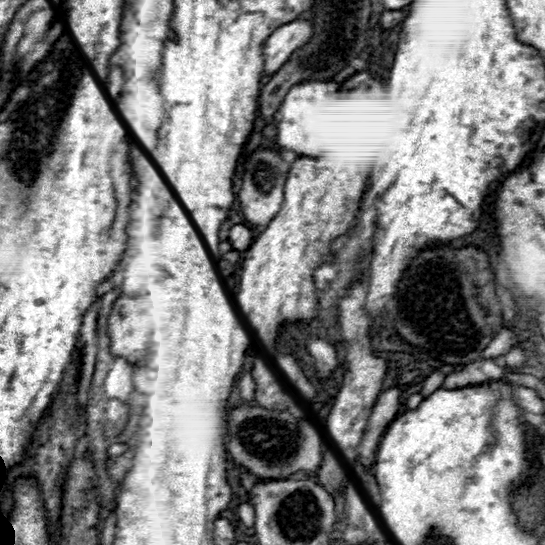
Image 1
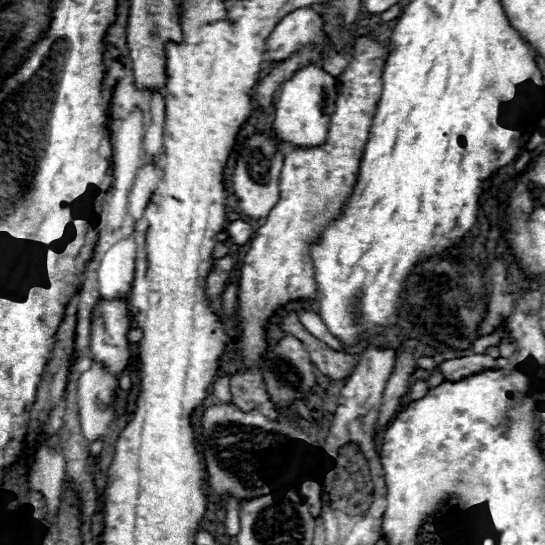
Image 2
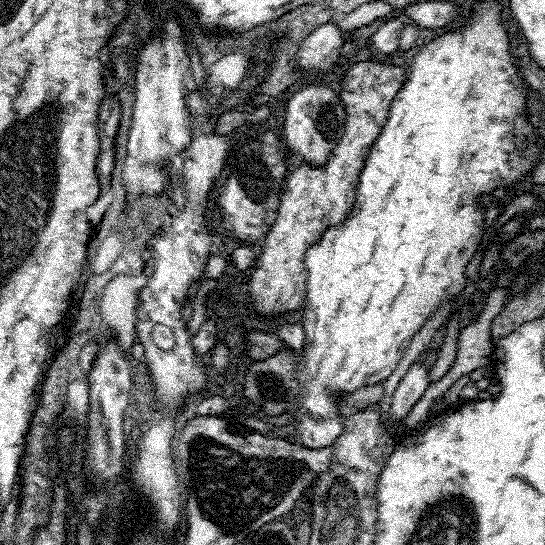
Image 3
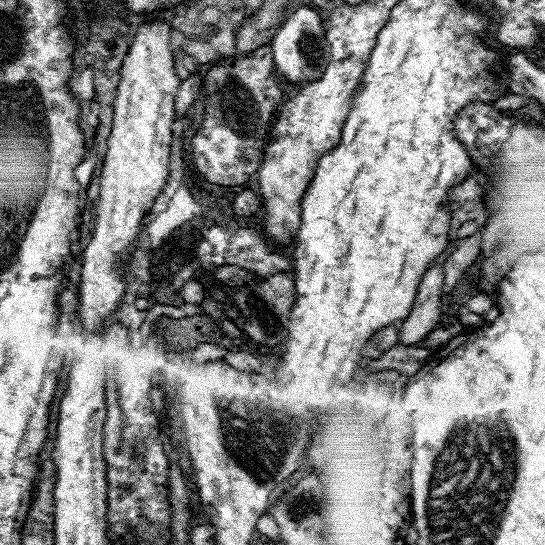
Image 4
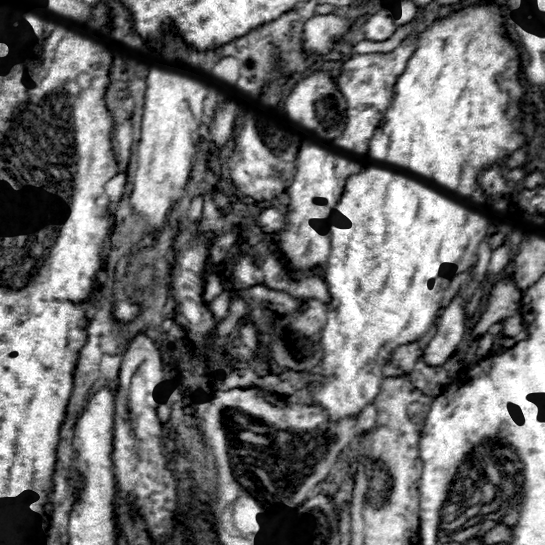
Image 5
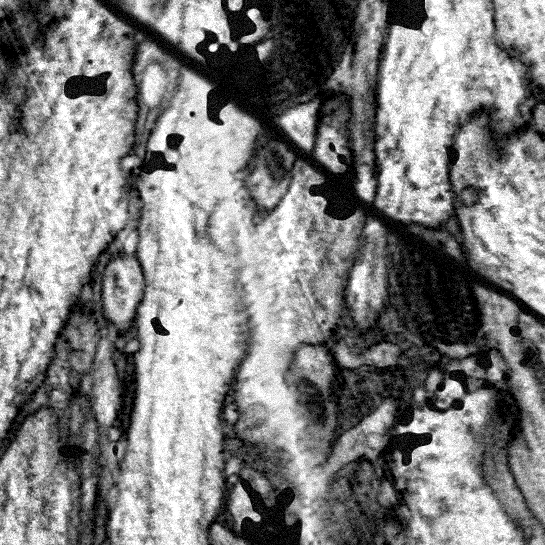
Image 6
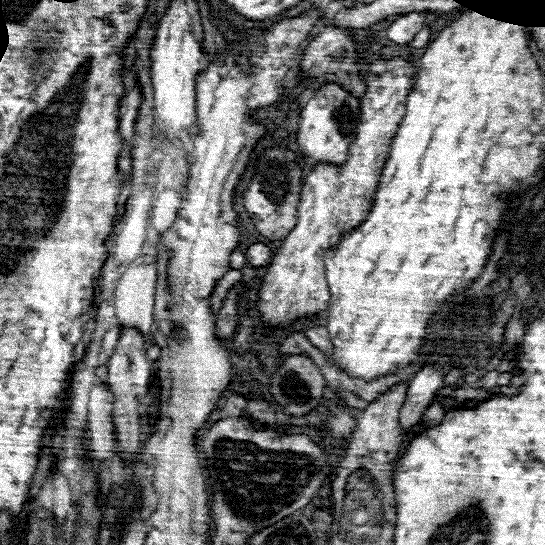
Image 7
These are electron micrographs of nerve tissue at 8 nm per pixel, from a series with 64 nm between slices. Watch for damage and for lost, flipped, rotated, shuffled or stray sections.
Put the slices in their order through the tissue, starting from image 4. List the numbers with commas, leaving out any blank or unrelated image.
4, 5, 3, 7, 2, 1, 6

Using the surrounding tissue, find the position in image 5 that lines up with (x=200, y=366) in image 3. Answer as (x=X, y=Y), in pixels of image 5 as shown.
(x=231, y=338)

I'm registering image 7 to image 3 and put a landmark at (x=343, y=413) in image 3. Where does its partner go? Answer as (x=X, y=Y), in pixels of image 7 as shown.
(x=361, y=407)

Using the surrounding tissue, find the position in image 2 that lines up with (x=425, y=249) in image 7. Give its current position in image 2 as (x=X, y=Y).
(x=406, y=221)

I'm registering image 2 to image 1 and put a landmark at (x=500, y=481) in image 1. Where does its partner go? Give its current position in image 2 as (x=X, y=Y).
(x=504, y=473)

